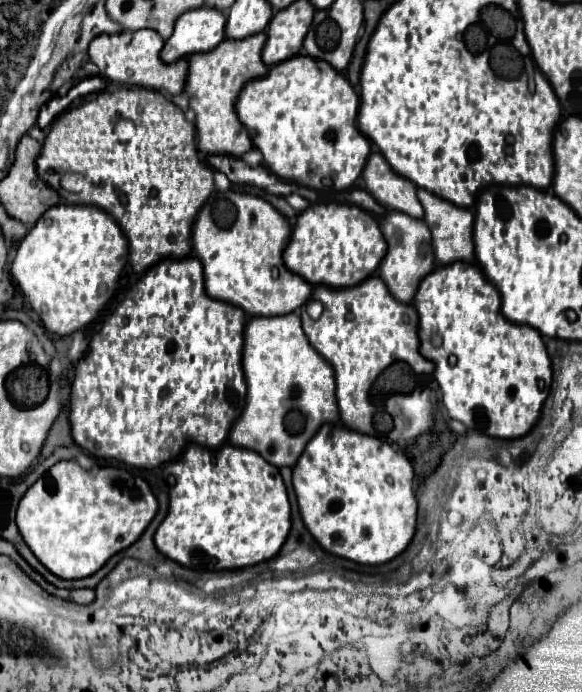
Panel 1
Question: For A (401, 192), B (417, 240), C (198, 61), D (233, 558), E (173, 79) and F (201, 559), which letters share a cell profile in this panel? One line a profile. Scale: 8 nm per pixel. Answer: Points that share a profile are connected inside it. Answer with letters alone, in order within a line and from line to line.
A
B
C
D F
E

